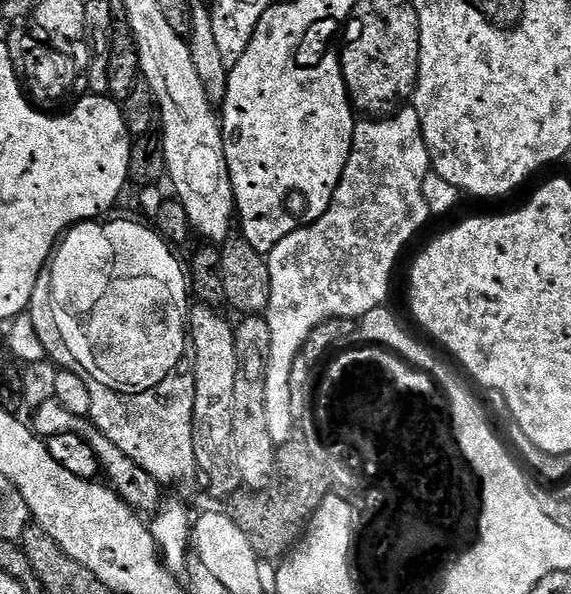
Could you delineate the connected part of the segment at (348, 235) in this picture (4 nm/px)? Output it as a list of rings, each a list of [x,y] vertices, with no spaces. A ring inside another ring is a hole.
[[[402,107],[396,113],[387,117],[358,120],[353,127],[353,149],[349,152],[345,170],[339,179],[335,195],[331,199],[331,207],[327,207],[327,211],[320,219],[312,221],[311,224],[303,226],[303,228],[291,235],[287,235],[287,239],[283,239],[274,249],[269,250],[267,260],[269,263],[269,274],[271,275],[271,299],[269,300],[269,308],[267,310],[267,320],[269,322],[269,330],[271,331],[271,347],[265,362],[265,406],[267,407],[267,431],[269,431],[274,445],[280,447],[292,440],[291,433],[293,428],[295,428],[295,422],[291,415],[291,382],[295,377],[293,376],[293,364],[296,363],[297,356],[302,356],[311,331],[315,331],[315,327],[319,327],[328,321],[340,319],[349,323],[352,322],[352,317],[353,320],[360,319],[363,315],[367,315],[367,311],[375,311],[388,302],[385,300],[389,297],[389,280],[393,277],[393,268],[396,267],[397,260],[400,259],[401,252],[405,249],[405,244],[424,227],[425,221],[428,222],[430,220],[427,203],[423,203],[423,179],[429,172],[431,172],[429,152],[427,151],[427,143],[423,139],[421,120],[416,109]]]

